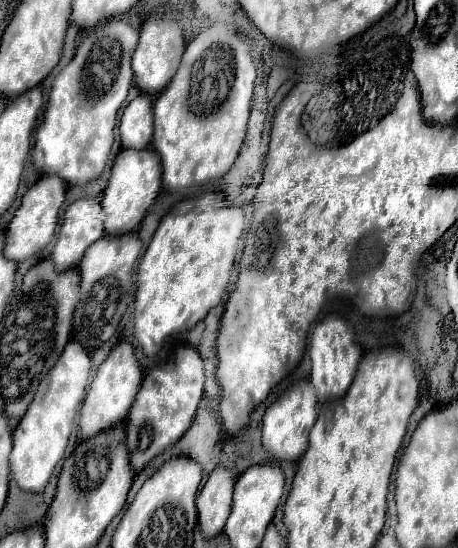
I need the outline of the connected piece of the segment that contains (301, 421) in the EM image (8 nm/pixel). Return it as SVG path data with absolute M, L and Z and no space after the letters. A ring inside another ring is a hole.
M298 381L284 391L264 413L262 419L262 445L280 461L298 461L308 447L308 433L316 421L316 393L310 381Z

